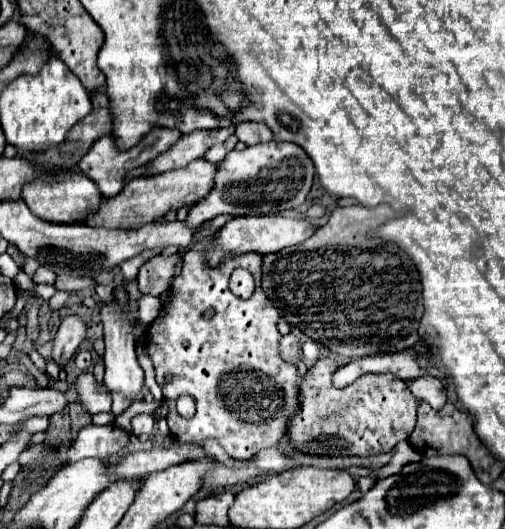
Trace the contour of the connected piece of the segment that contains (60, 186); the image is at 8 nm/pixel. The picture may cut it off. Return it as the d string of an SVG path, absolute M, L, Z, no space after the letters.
M56 175L54 179L38 179L36 183L28 183L22 191L22 199L30 207L30 211L46 219L50 223L84 223L88 211L96 211L102 203L102 195L92 179L86 175Z

